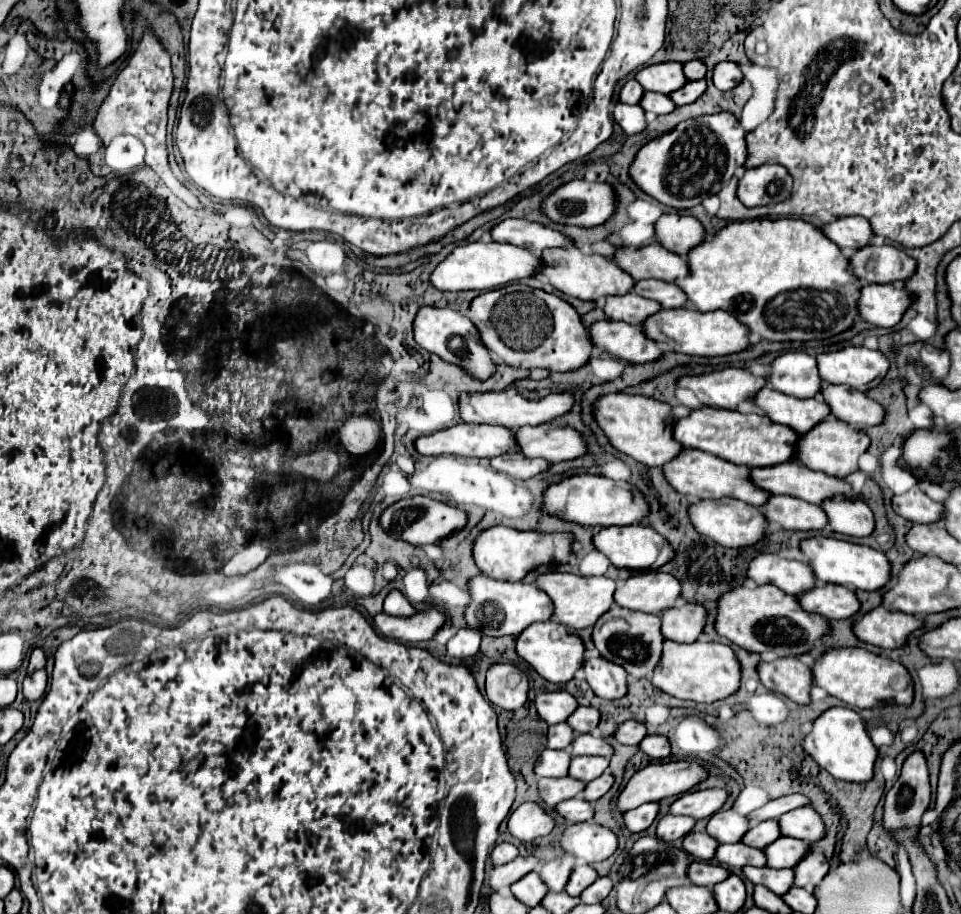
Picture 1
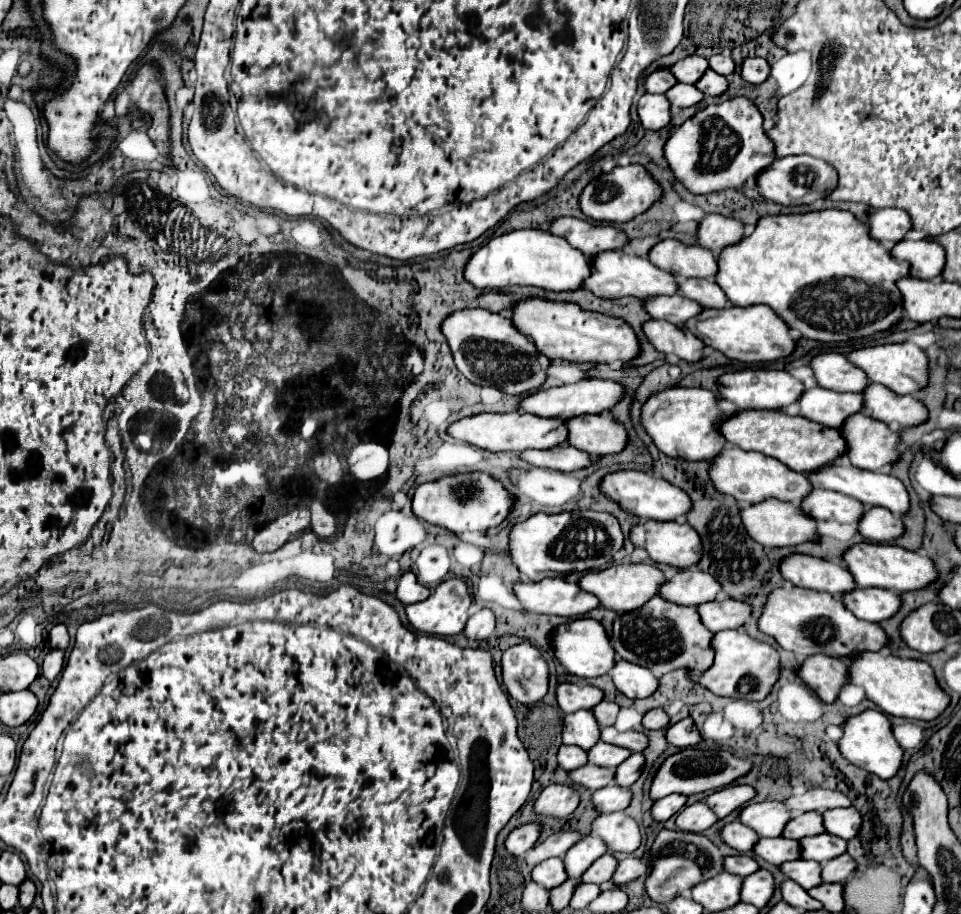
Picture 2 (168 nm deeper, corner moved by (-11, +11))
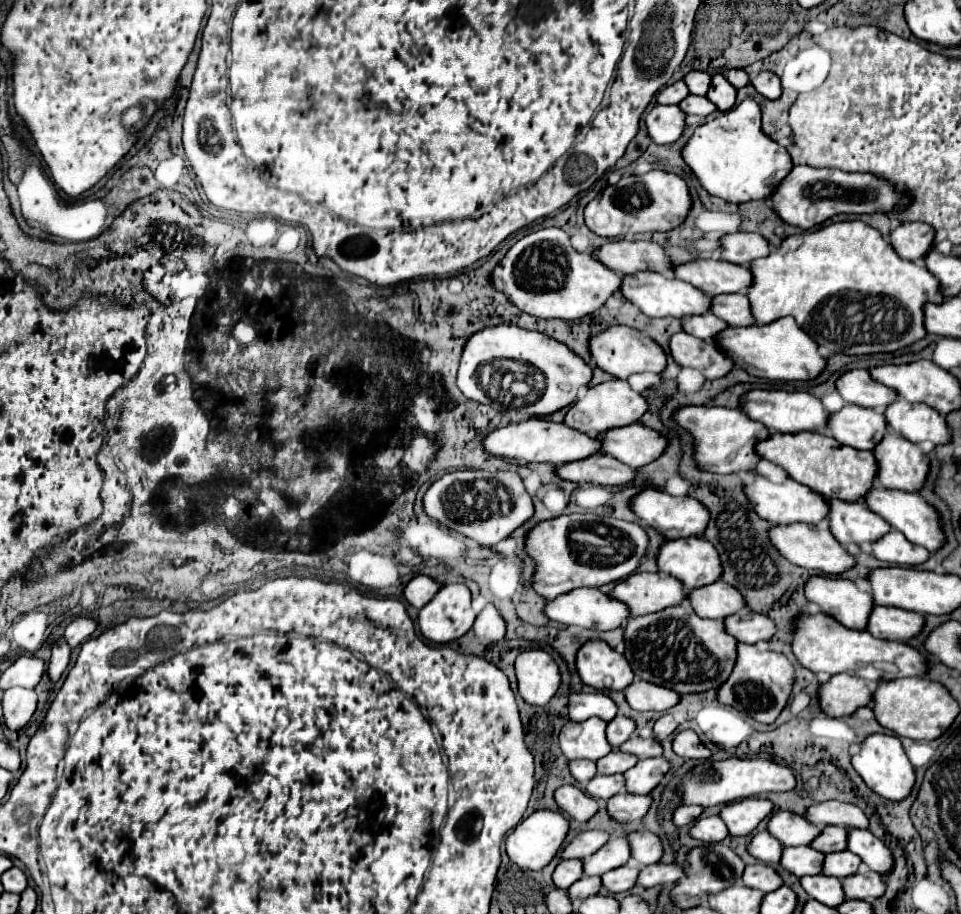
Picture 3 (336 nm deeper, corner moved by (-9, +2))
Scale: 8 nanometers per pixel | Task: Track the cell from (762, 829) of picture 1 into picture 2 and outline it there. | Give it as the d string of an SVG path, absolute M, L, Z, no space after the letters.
M806 812L802 816L796 816L788 822L788 828L784 830L784 836L788 838L806 838L806 836L818 836L824 834L824 818L820 812Z

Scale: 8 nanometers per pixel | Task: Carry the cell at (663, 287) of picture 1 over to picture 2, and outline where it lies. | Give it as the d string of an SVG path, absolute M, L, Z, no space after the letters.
M682 280L680 292L706 308L726 308L730 304L724 290L714 280Z

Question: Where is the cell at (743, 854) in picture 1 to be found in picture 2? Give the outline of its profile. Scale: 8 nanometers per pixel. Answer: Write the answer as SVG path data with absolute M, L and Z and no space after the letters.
M762 838L760 844L756 844L754 854L776 866L802 858L800 842L790 838Z

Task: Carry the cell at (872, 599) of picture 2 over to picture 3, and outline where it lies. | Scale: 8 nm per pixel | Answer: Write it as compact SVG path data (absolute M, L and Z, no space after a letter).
M874 605L868 621L870 635L890 641L906 641L920 633L924 625L924 615L916 611L906 611L898 607Z

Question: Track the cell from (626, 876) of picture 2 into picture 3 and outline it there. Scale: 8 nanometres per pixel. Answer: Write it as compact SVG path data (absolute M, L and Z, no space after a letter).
M654 863L654 865L646 865L646 867L640 869L636 885L640 885L640 887L656 887L656 885L664 885L664 883L676 883L682 875L684 875L684 871L678 865Z

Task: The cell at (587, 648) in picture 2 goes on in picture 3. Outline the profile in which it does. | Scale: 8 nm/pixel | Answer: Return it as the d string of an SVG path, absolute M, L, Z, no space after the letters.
M600 639L586 641L576 651L576 671L582 683L594 689L622 691L634 679L626 657Z

